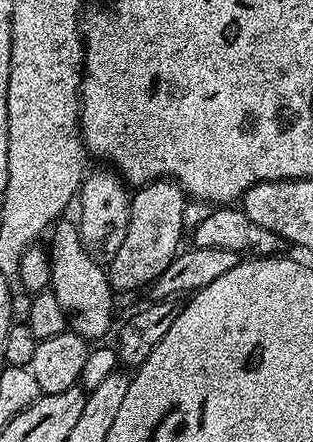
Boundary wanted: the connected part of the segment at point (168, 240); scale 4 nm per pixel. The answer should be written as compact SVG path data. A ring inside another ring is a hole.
M169 178L143 184L131 195L128 231L124 233L120 250L116 250L116 258L112 258L108 266L110 287L115 293L134 292L137 288L149 286L157 276L164 274L164 270L168 270L183 247L182 232L186 228L184 210L187 203L188 197L182 187Z

